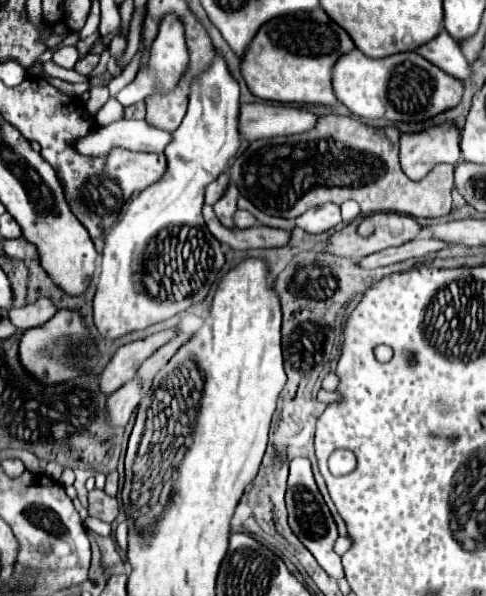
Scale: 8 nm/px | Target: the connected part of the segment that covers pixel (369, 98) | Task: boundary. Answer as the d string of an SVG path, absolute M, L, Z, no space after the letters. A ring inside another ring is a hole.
M357 48L337 60L333 68L333 90L351 114L359 118L385 118L389 122L425 122L449 108L455 108L463 98L463 82L449 76L417 52L393 54L387 58L369 58Z

